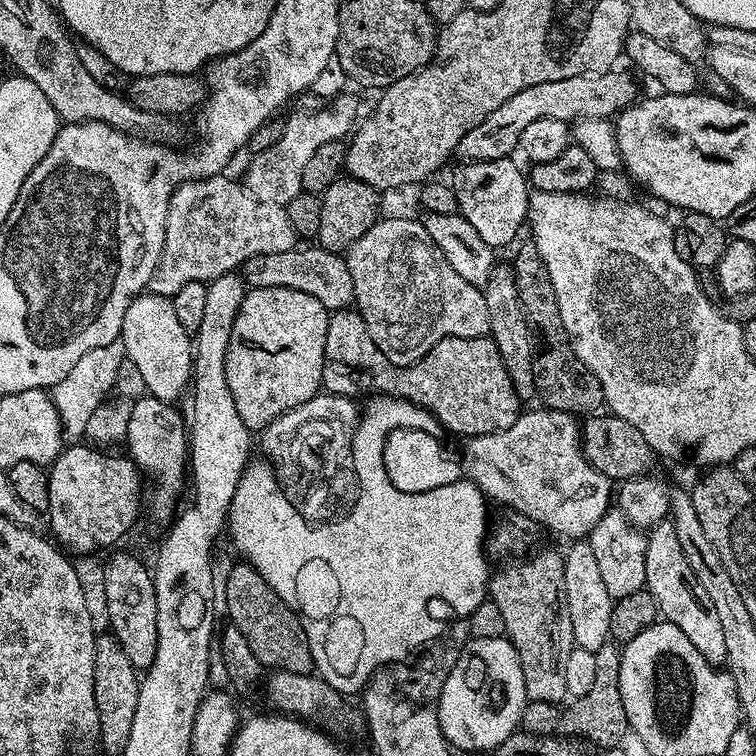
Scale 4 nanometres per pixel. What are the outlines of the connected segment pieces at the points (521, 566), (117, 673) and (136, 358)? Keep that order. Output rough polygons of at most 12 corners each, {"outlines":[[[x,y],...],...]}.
{"outlines":[[[565,557],[493,571],[529,700],[569,699]],[[112,634],[94,646],[99,747],[122,754],[141,677]],[[135,296],[120,338],[147,395],[176,402],[194,340],[167,296]]]}

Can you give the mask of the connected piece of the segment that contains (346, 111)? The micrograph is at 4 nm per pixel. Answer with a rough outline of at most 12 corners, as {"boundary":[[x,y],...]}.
{"boundary":[[356,100],[290,117],[249,162],[248,195],[281,206],[304,191],[318,146],[343,141]]}

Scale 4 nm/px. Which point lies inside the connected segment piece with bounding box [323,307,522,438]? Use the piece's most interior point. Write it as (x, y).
(463, 382)

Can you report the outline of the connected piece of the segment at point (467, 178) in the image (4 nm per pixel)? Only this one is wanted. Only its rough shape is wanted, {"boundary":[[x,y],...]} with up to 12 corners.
{"boundary":[[515,159],[461,163],[460,215],[501,250],[525,227]]}

